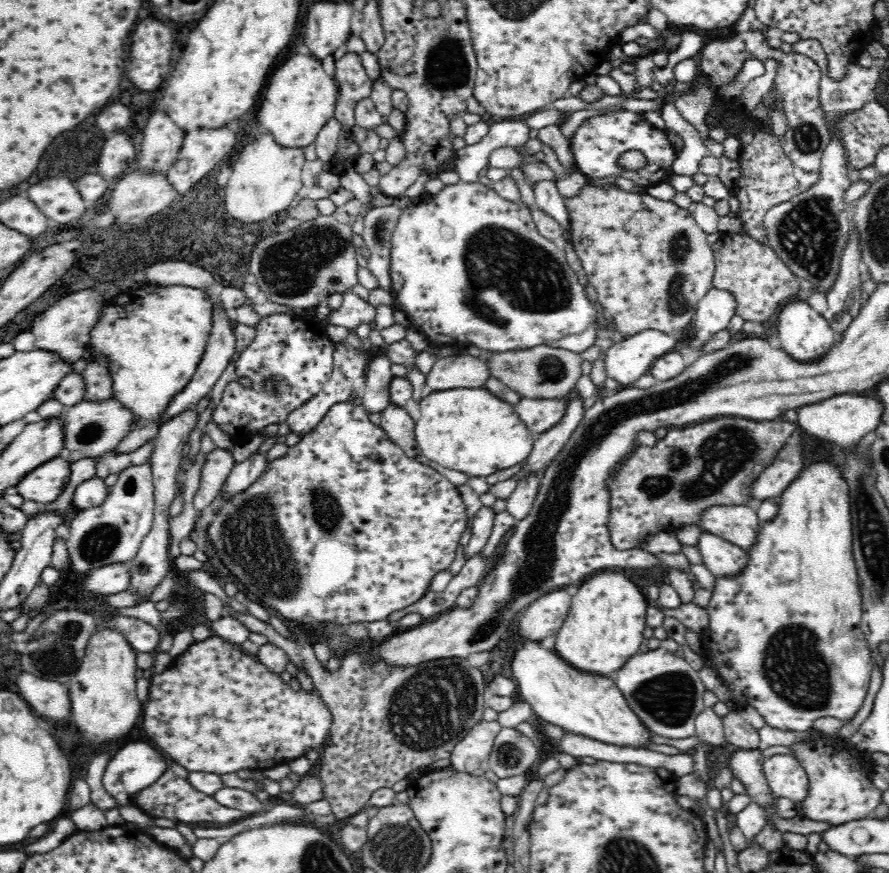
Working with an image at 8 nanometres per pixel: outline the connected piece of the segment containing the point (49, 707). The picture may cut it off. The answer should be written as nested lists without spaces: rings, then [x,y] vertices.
[[[20,671],[16,680],[22,698],[38,712],[48,718],[62,720],[71,714],[71,700],[66,684],[42,680],[34,674]]]

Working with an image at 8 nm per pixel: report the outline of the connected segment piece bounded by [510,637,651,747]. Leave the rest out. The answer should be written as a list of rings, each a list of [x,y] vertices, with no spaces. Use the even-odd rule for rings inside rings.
[[[522,638],[510,664],[518,692],[528,701],[537,717],[567,732],[605,743],[632,747],[648,744],[645,740],[651,733],[644,729],[640,719],[628,706],[613,676],[578,669],[562,659],[555,648],[546,648],[542,643],[540,640]]]

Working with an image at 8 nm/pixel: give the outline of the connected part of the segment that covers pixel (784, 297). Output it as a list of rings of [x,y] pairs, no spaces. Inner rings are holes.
[[[744,233],[722,235],[712,244],[715,257],[715,275],[712,286],[716,290],[731,292],[736,301],[735,315],[744,320],[763,322],[778,312],[787,302],[803,295],[796,276],[768,245],[762,245]]]

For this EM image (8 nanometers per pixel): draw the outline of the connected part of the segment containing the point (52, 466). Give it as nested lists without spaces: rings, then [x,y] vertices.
[[[54,457],[37,466],[17,484],[19,494],[25,500],[42,504],[54,502],[70,482],[71,463],[62,457]]]

